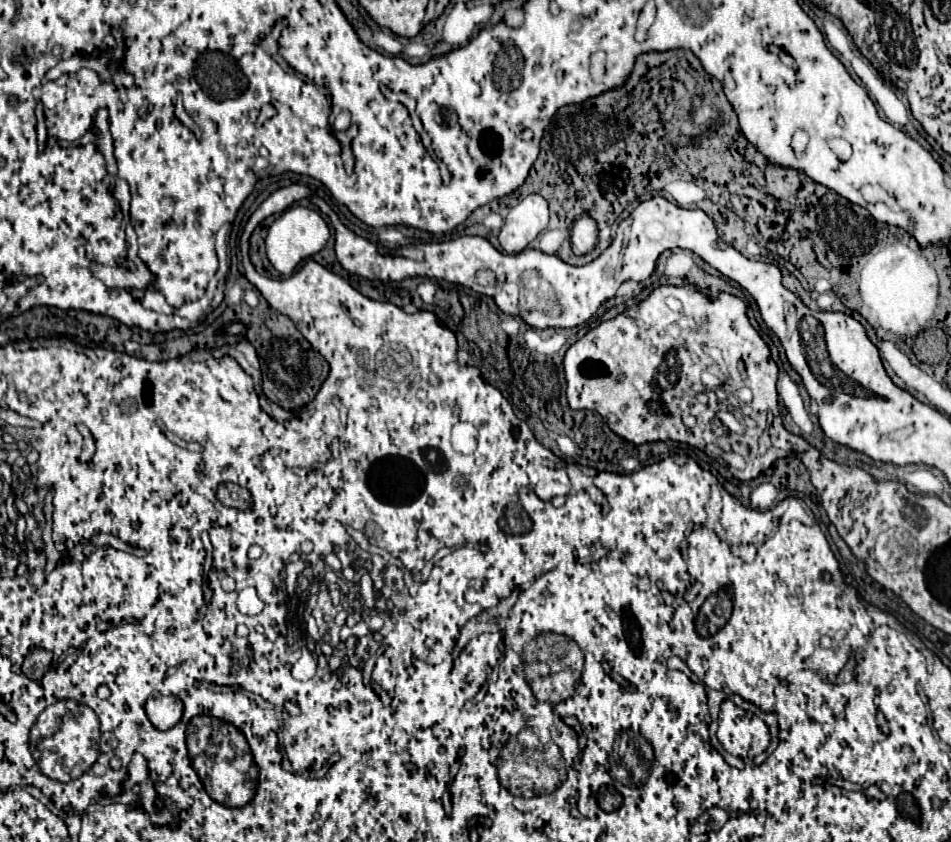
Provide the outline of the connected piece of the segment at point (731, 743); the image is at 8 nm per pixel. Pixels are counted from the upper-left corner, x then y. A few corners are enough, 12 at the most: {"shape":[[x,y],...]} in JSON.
{"shape":[[725,700],[719,742],[743,762],[769,747],[769,726]]}

